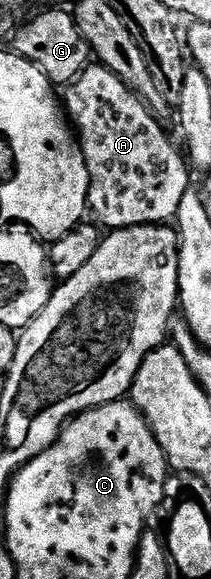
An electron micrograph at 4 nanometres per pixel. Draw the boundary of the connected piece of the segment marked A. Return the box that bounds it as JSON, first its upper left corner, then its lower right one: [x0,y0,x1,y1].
[63,63,191,230]

